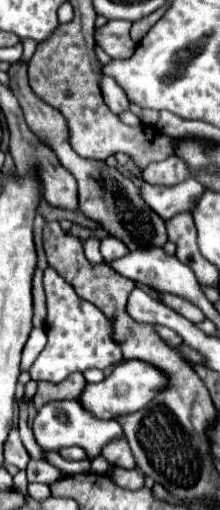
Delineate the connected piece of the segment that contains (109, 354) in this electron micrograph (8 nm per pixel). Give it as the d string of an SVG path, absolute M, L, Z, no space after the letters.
M54 268L44 270L44 290L46 290L46 336L48 344L36 358L30 368L32 380L48 380L48 382L62 382L66 376L74 372L84 372L88 368L106 370L124 360L122 350L110 338L110 322L106 316L94 308L94 304L80 300L70 284L60 278Z

